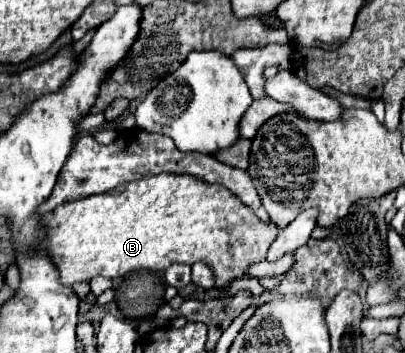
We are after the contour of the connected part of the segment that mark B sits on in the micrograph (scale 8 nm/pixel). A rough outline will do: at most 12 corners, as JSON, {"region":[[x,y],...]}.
{"region":[[149,175],[45,215],[61,283],[205,263],[223,291],[281,227]]}

